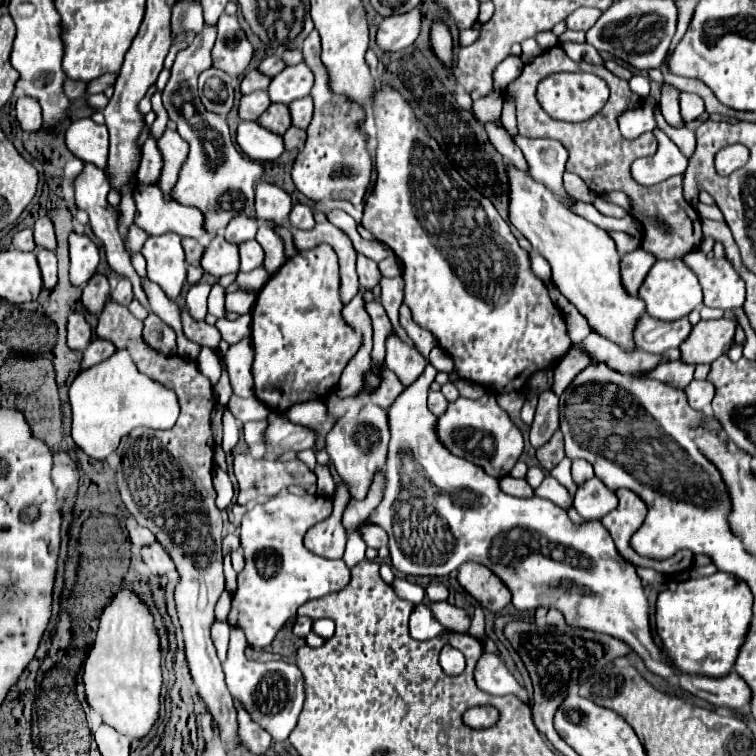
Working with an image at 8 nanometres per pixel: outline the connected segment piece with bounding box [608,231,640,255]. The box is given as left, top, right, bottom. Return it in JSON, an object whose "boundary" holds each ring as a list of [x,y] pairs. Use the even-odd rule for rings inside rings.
{"boundary":[[[608,231],[608,235],[614,239],[620,255],[624,255],[626,251],[634,251],[636,247],[640,247],[640,237],[630,237],[630,235],[616,233],[616,231]]]}

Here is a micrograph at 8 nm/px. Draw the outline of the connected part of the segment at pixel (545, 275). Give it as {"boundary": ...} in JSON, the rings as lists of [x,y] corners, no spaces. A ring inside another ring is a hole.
{"boundary":[[[532,251],[530,253],[530,265],[532,265],[532,271],[546,283],[546,281],[550,281],[550,267],[548,267],[548,261],[542,257],[542,255],[538,255],[536,251]]]}

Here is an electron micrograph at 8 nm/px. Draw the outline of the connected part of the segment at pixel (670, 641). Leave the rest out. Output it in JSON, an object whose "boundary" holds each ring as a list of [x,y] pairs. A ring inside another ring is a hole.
{"boundary":[[[720,571],[710,577],[680,581],[662,591],[656,601],[656,631],[676,669],[712,677],[730,673],[748,635],[752,603],[750,587],[742,579]]]}

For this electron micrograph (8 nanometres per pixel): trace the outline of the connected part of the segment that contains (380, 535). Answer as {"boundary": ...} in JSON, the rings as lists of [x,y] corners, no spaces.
{"boundary":[[[362,525],[360,531],[362,531],[362,535],[364,535],[366,541],[378,541],[380,547],[388,545],[388,535],[386,535],[386,531],[384,531],[382,527],[376,527],[376,525]]]}

